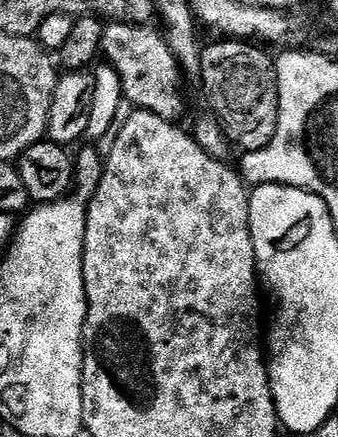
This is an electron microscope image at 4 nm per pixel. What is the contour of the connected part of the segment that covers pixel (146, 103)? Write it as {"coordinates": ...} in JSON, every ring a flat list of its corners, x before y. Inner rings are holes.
{"coordinates":[[124,22,110,23,103,32,102,57,117,72,123,97,132,107,148,110,167,122,175,122,183,114,187,102,183,99,185,71,171,51,166,37,150,25,130,26]]}

